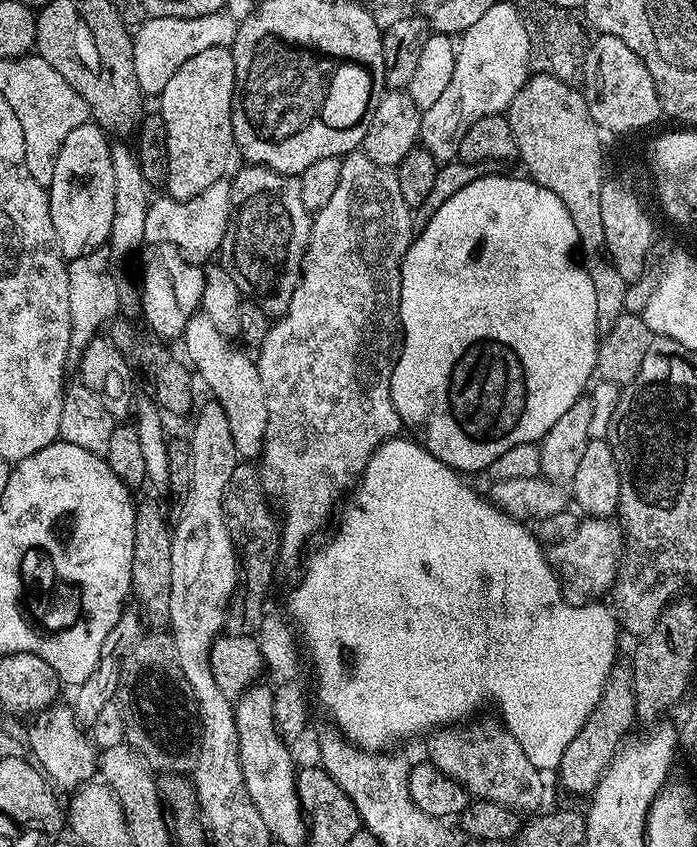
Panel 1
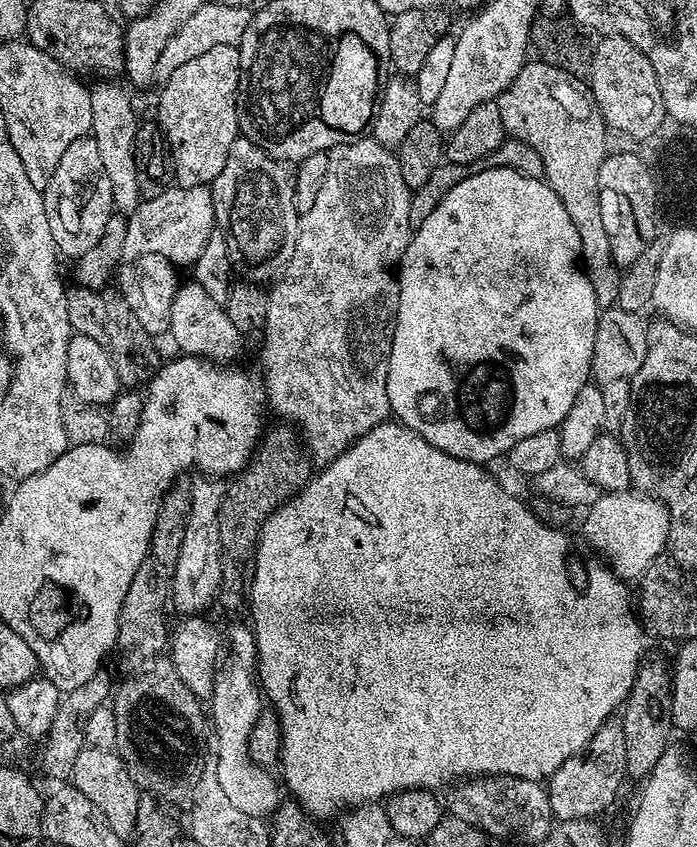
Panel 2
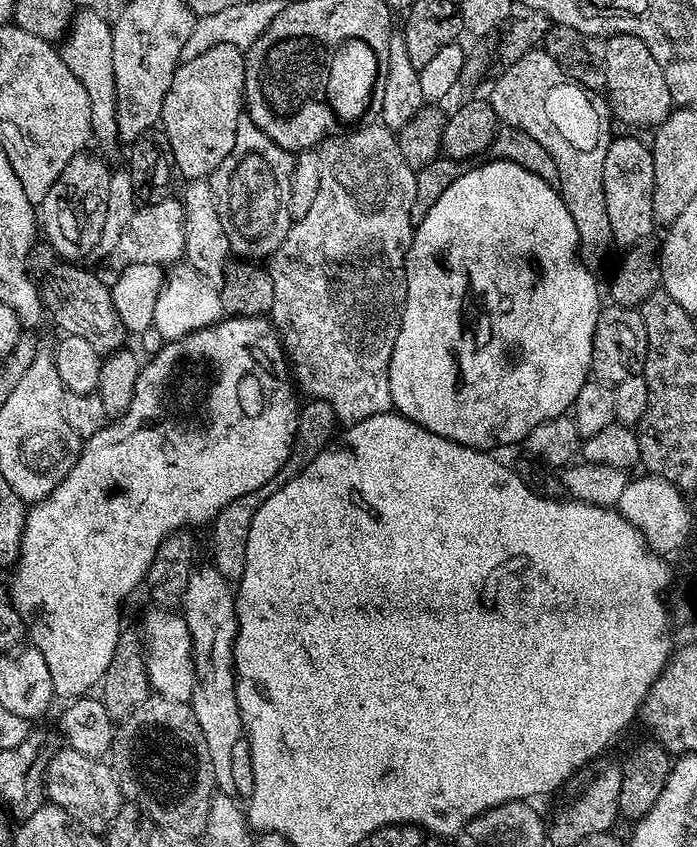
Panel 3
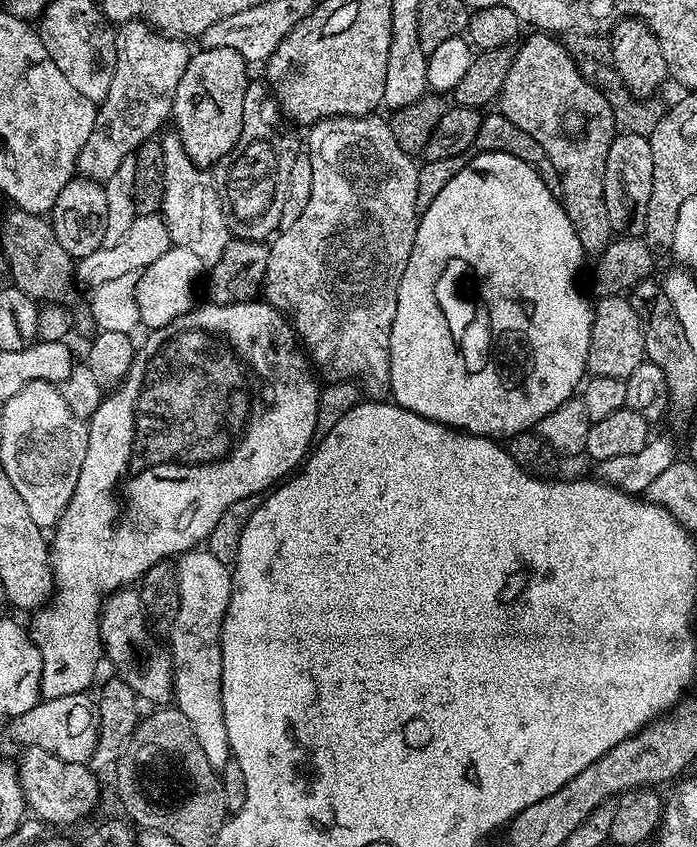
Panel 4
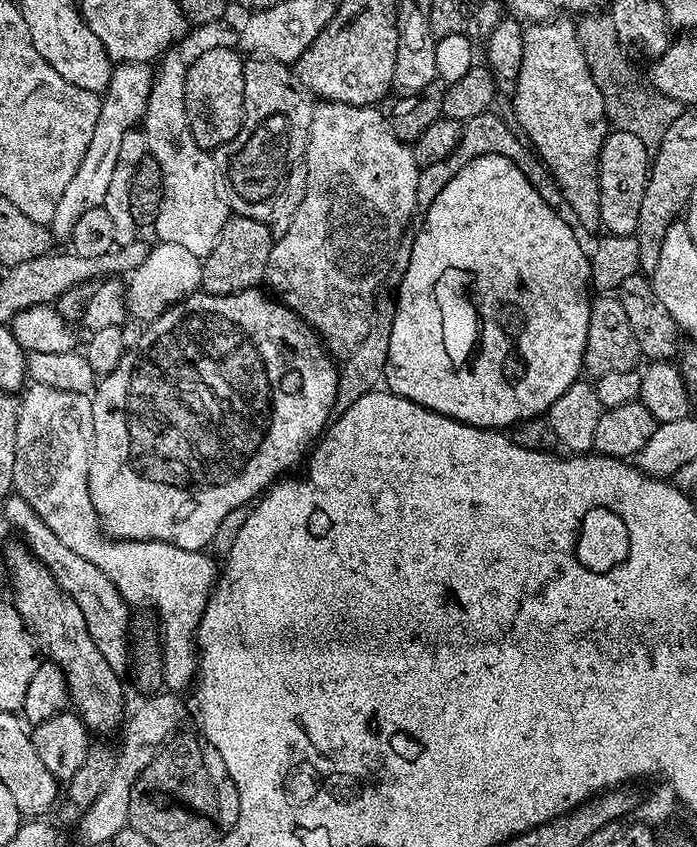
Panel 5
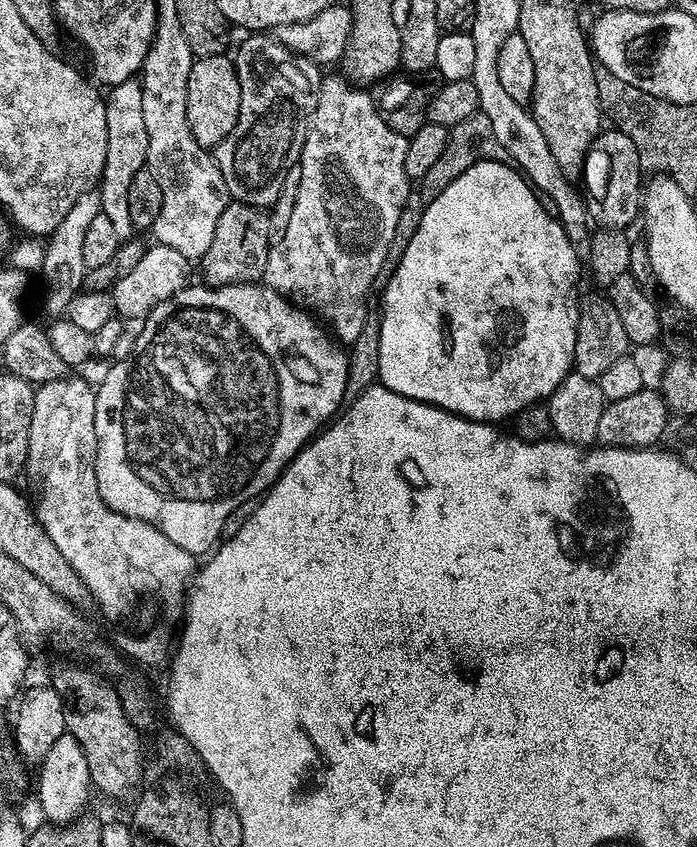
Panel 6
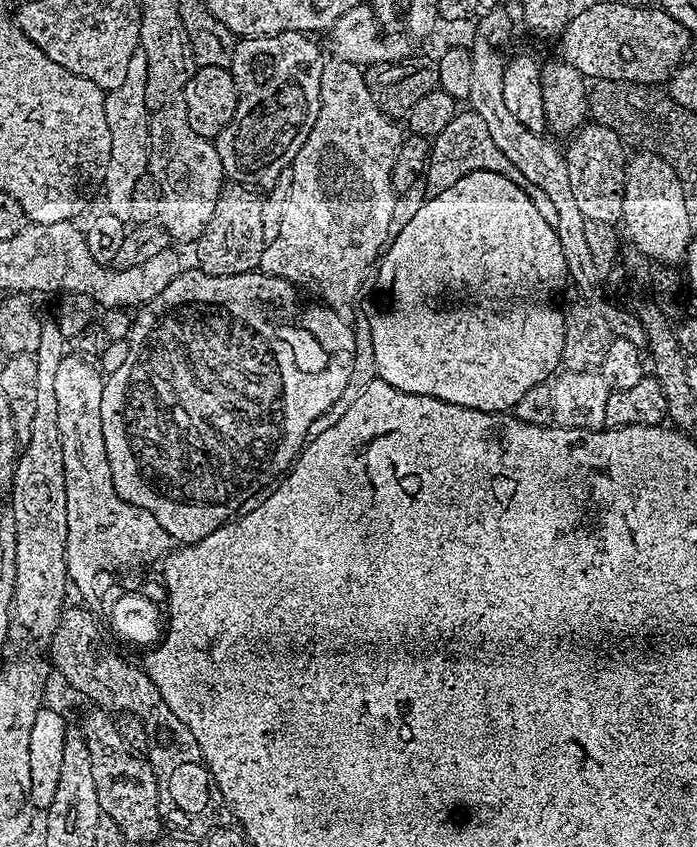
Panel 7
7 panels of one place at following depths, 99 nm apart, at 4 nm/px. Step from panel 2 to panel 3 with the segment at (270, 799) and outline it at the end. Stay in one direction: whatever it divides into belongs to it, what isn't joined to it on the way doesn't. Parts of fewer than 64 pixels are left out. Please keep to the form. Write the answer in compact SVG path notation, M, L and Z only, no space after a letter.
M211 566L197 567L191 573L182 599L182 615L189 624L192 639L192 660L196 668L196 685L190 701L202 735L206 737L206 750L210 750L210 766L214 770L217 789L224 794L235 793L236 783L230 770L233 747L242 739L242 725L236 697L236 667L234 642L236 641L236 597L233 585Z

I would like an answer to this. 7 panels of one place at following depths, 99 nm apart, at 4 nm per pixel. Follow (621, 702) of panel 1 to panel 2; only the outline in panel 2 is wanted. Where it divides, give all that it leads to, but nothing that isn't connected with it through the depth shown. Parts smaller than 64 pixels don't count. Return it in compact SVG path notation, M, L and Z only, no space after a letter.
M609 718L598 726L594 738L578 754L566 758L562 766L554 775L549 776L546 781L548 797L550 798L550 810L557 821L593 819L599 817L599 812L604 812L616 800L624 780L628 776L628 763L626 762L626 738L622 735L622 722L619 718Z

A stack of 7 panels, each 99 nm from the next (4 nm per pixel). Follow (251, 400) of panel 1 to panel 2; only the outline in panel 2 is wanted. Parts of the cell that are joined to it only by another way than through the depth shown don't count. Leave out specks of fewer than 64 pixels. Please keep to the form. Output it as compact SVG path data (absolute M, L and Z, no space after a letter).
M195 282L181 283L176 289L174 306L170 310L168 330L172 331L182 353L213 362L232 362L240 352L242 333L230 322L225 305L214 302L206 290Z

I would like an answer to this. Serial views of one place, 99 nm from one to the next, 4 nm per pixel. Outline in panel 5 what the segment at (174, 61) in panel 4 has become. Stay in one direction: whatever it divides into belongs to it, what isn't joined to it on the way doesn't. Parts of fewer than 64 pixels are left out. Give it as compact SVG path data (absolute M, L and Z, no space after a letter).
M120 62L113 67L108 88L102 93L94 138L90 138L90 146L86 146L86 158L82 158L78 174L70 178L70 186L66 186L62 199L58 201L58 210L54 210L50 227L57 241L67 241L71 237L74 222L78 222L86 210L94 210L103 205L106 190L110 190L110 178L114 178L114 166L118 166L118 150L122 150L122 138L126 138L126 134L133 131L146 114L153 75L153 69L148 64Z

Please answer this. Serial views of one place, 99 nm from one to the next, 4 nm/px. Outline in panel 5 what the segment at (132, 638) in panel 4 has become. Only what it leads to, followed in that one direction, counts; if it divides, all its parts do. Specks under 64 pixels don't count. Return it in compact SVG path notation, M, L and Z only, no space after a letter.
M12 494L5 500L7 502L4 514L11 524L22 532L23 543L40 562L47 566L62 590L66 590L74 598L74 602L77 602L86 621L90 638L93 639L94 646L101 651L102 658L116 673L125 675L130 666L129 623L132 616L130 605L111 579L92 562L88 562L86 558L70 549L70 546L63 545L62 540L38 518L37 512L21 496Z

